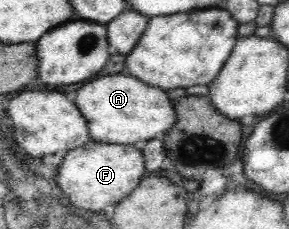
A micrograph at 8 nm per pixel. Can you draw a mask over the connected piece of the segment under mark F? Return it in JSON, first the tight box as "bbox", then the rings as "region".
{"bbox":[57,140,146,212],"region":[[[89,140],[63,156],[57,168],[57,185],[61,186],[61,190],[71,200],[73,206],[97,212],[111,210],[119,204],[135,190],[144,174],[146,174],[145,161],[139,146],[97,143]]]}

